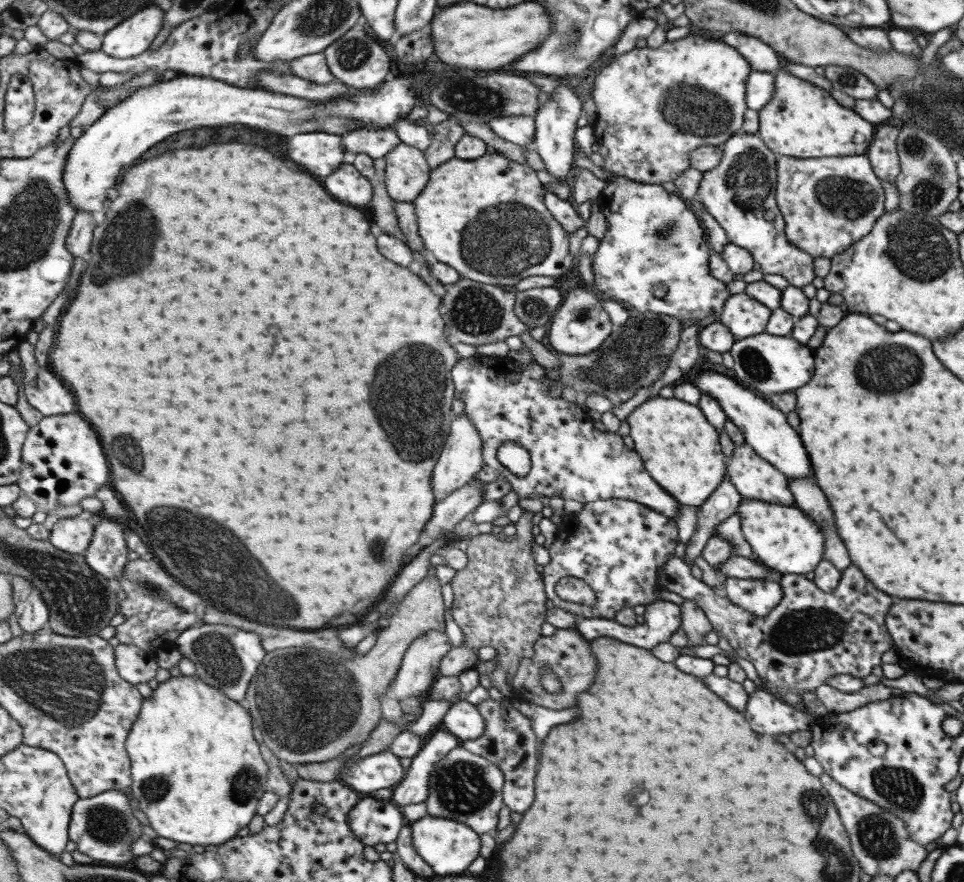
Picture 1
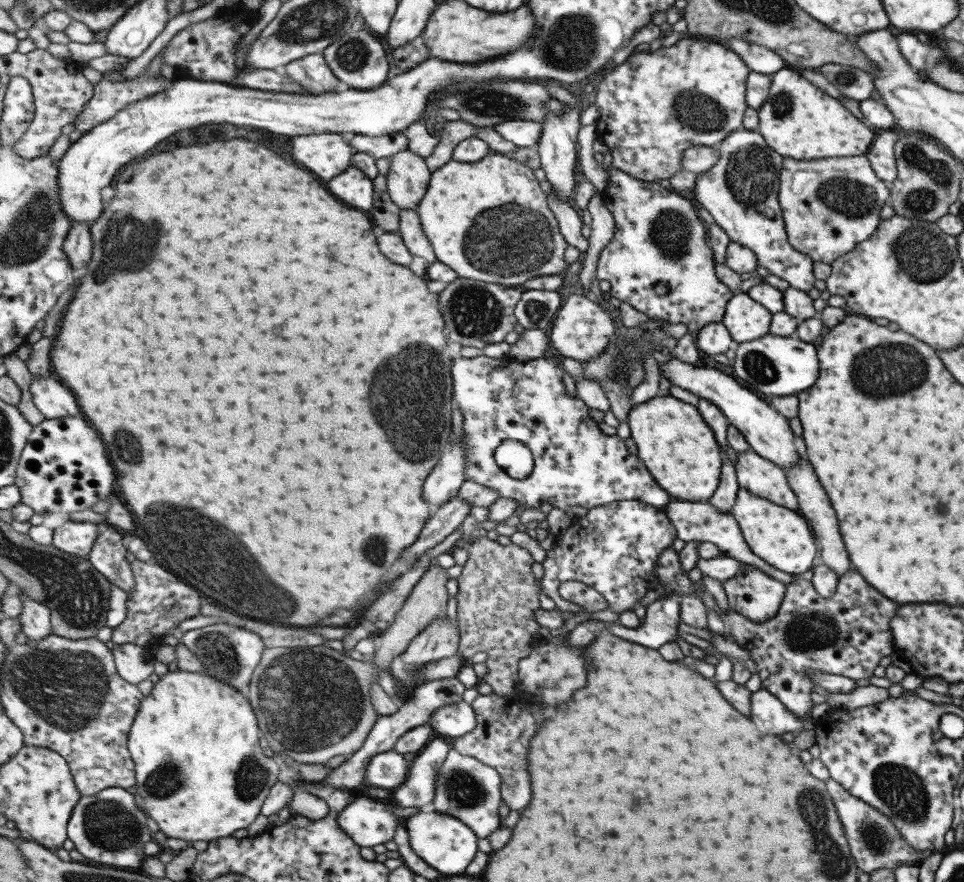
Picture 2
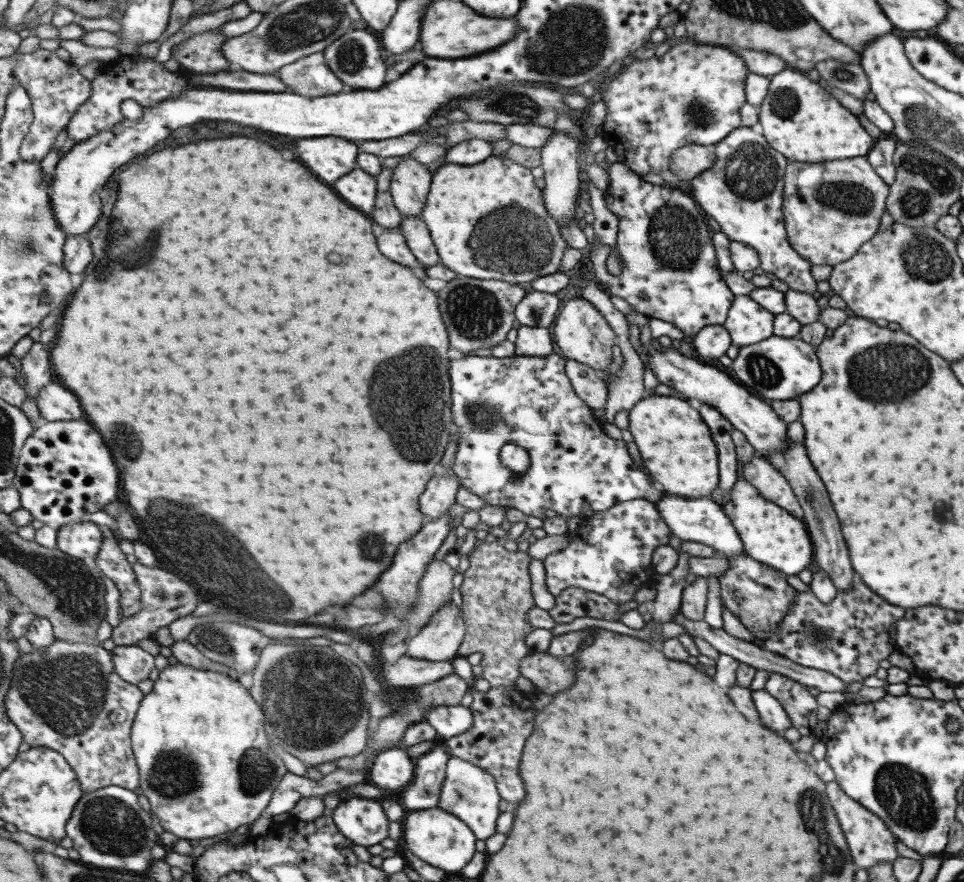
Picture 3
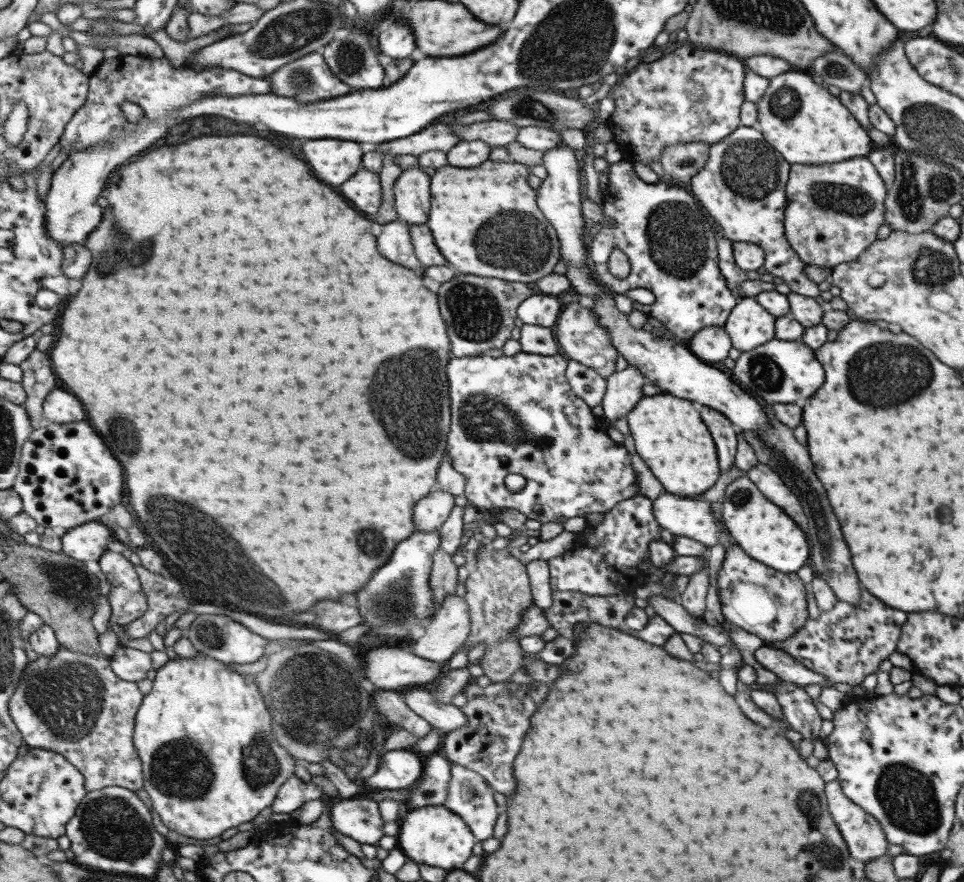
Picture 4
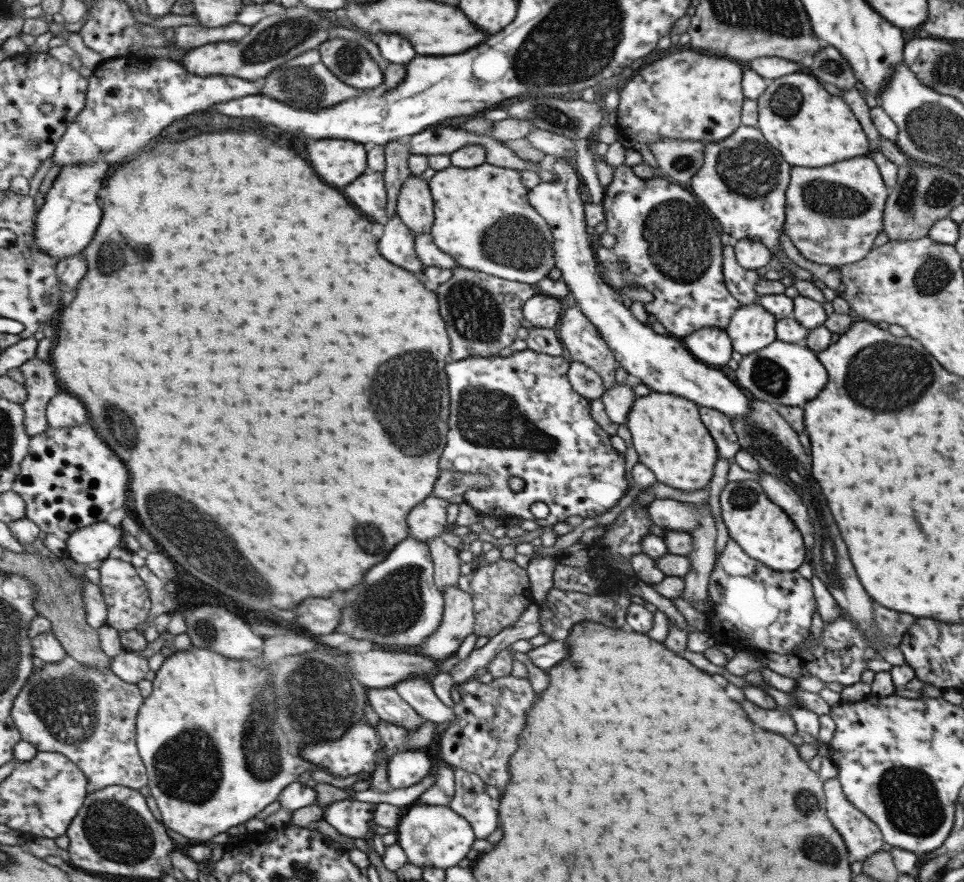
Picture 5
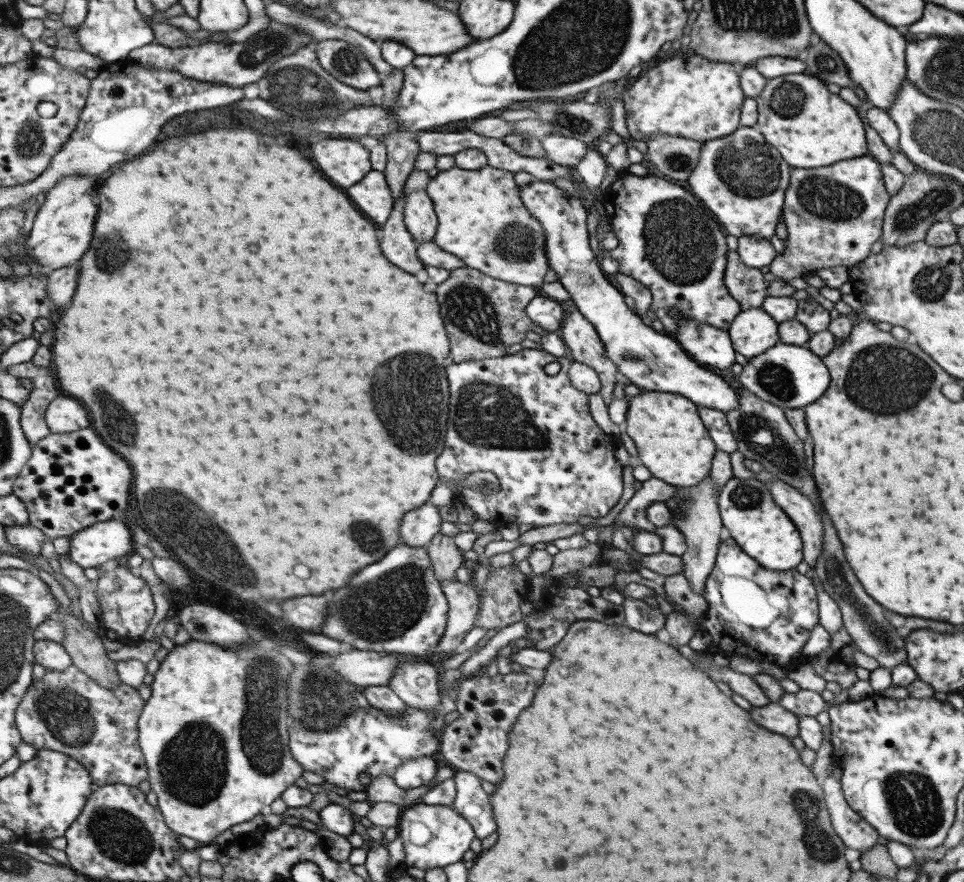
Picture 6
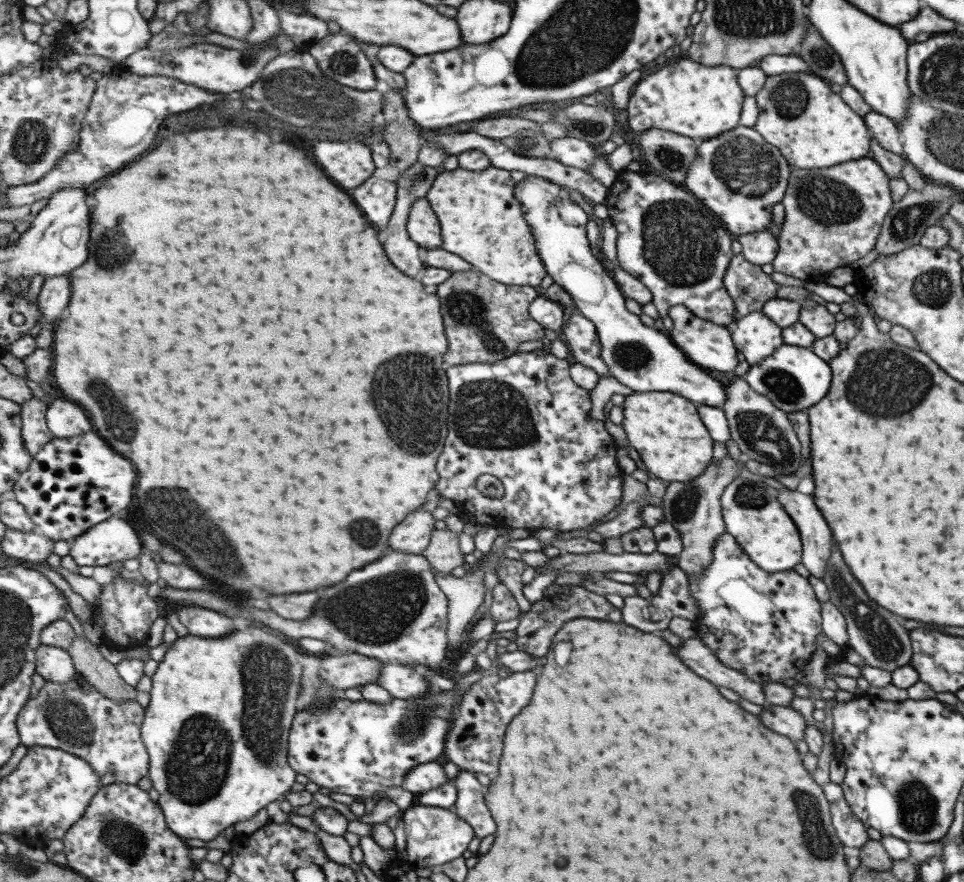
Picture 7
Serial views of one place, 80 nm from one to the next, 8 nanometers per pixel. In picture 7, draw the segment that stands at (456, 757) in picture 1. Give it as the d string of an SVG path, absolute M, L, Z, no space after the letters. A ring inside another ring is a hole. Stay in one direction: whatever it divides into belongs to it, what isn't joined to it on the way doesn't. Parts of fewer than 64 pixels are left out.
M461 771L453 780L458 790L458 799L453 810L473 825L479 838L491 836L497 832L497 824L493 820L491 810L485 800L488 787L483 786L474 772Z

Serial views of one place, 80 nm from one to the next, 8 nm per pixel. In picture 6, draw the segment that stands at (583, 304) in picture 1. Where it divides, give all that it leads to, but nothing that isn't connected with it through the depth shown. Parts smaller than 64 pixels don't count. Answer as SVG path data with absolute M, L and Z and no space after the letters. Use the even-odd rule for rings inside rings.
M579 311L569 312L569 316L562 319L561 335L563 344L569 350L571 360L586 364L592 368L600 381L600 396L603 402L611 402L617 368L605 356L605 349L596 330L587 322Z

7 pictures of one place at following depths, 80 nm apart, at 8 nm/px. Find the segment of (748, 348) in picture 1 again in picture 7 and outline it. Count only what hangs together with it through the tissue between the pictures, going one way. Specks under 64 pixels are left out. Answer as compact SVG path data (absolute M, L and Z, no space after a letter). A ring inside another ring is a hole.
M785 343L757 364L749 365L748 371L743 374L743 380L753 392L765 396L775 408L785 414L807 410L819 402L829 389L831 377L830 366L815 356L811 349Z

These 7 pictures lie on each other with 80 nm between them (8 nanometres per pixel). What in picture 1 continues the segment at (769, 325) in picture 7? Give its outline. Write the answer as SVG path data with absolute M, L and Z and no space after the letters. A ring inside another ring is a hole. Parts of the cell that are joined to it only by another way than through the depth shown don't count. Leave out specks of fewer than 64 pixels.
M743 292L725 299L718 321L729 329L735 341L763 333L769 315L766 306Z

